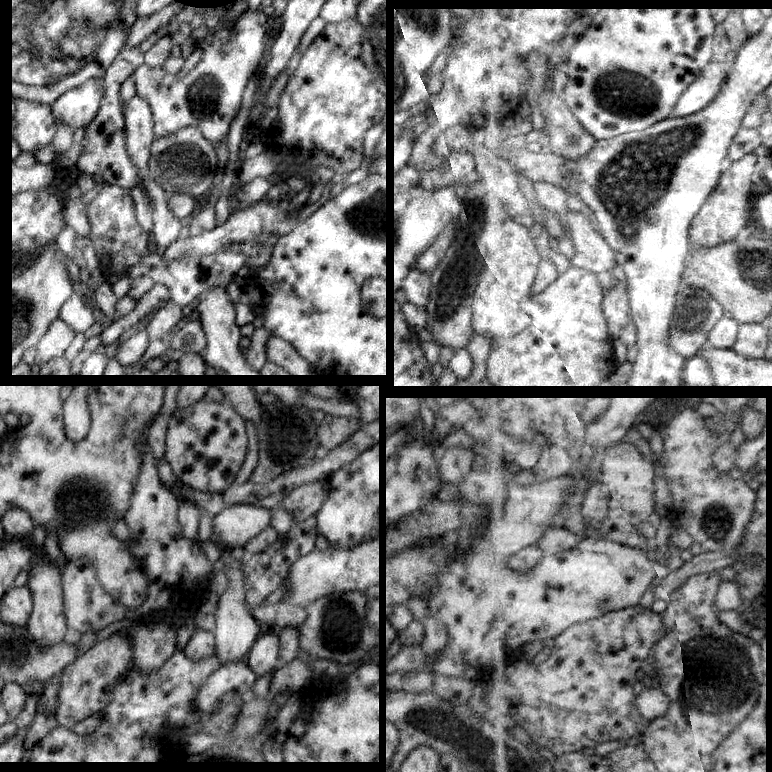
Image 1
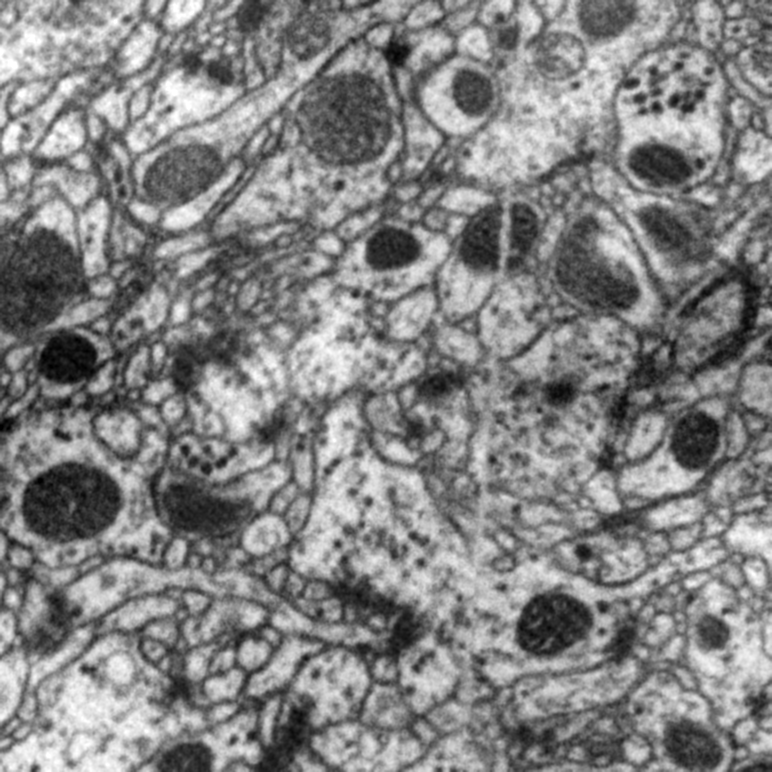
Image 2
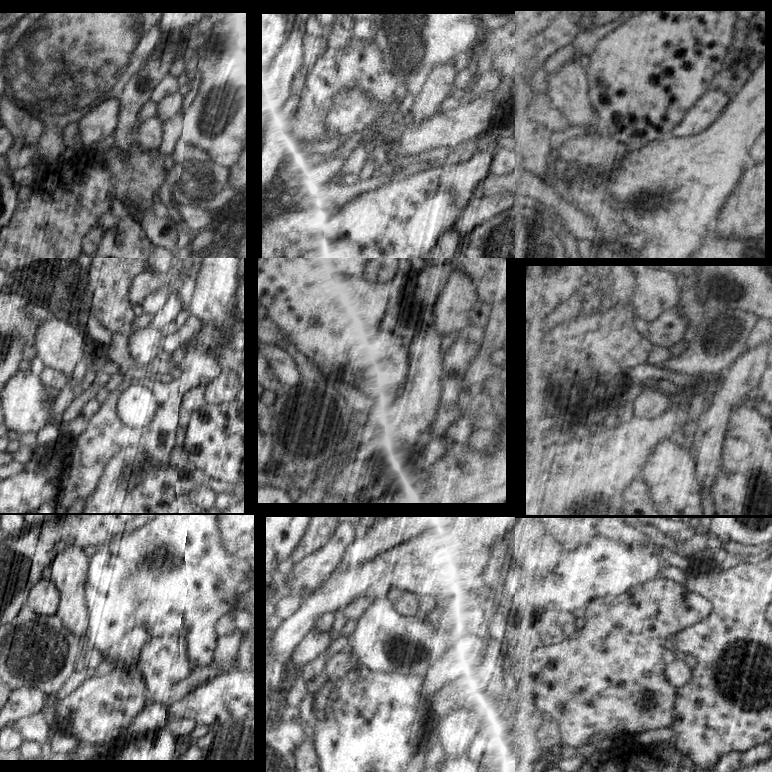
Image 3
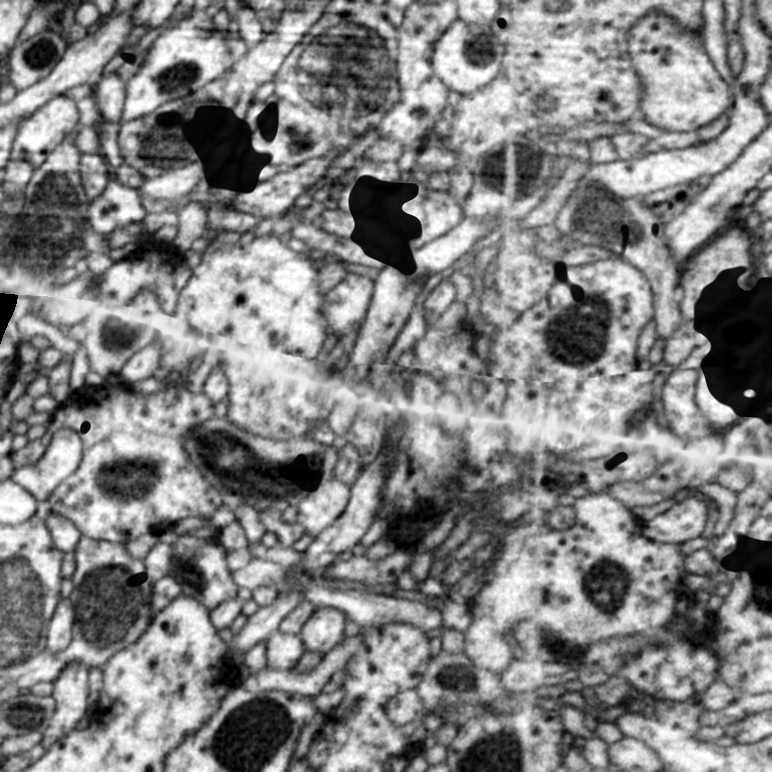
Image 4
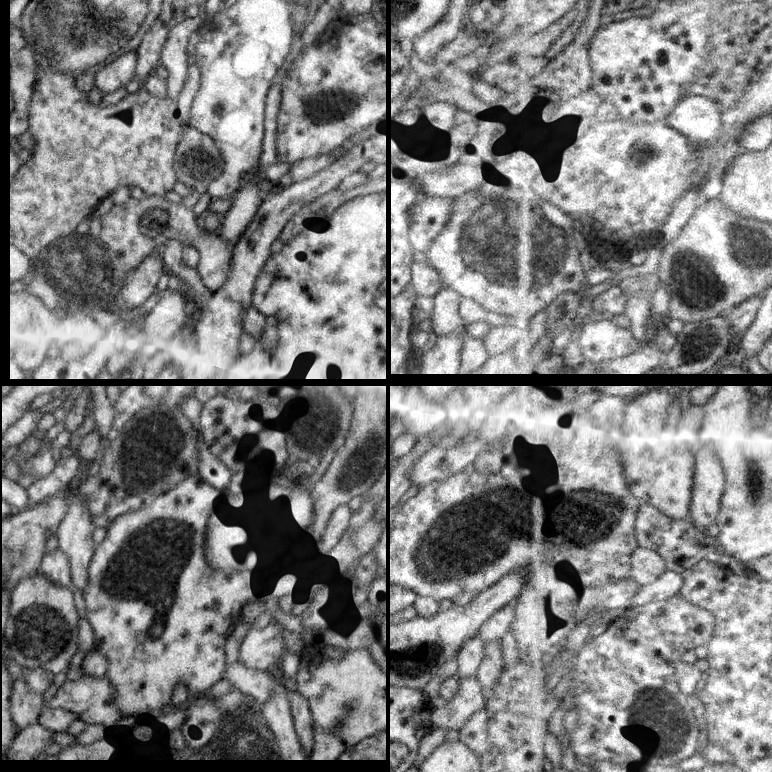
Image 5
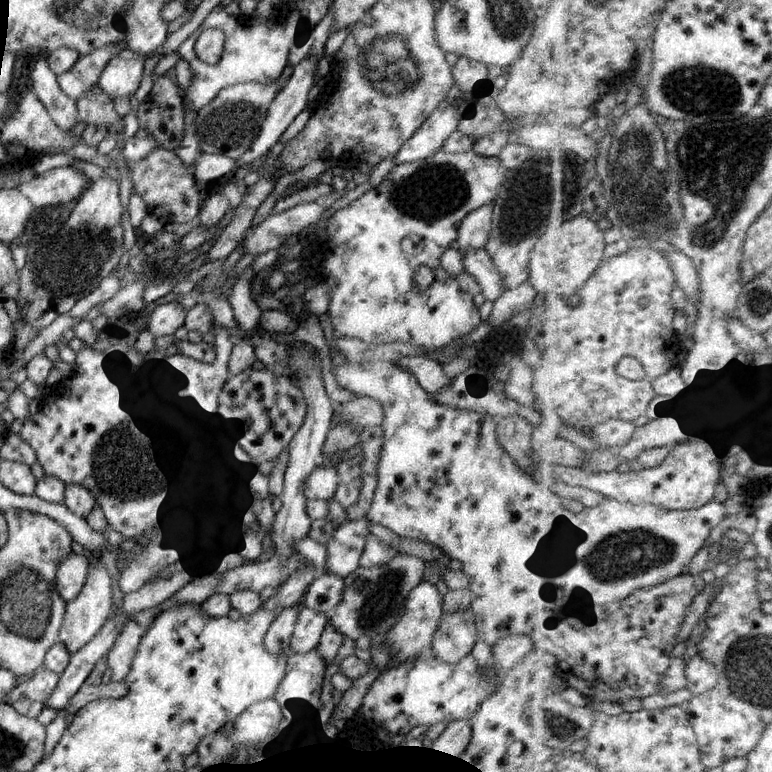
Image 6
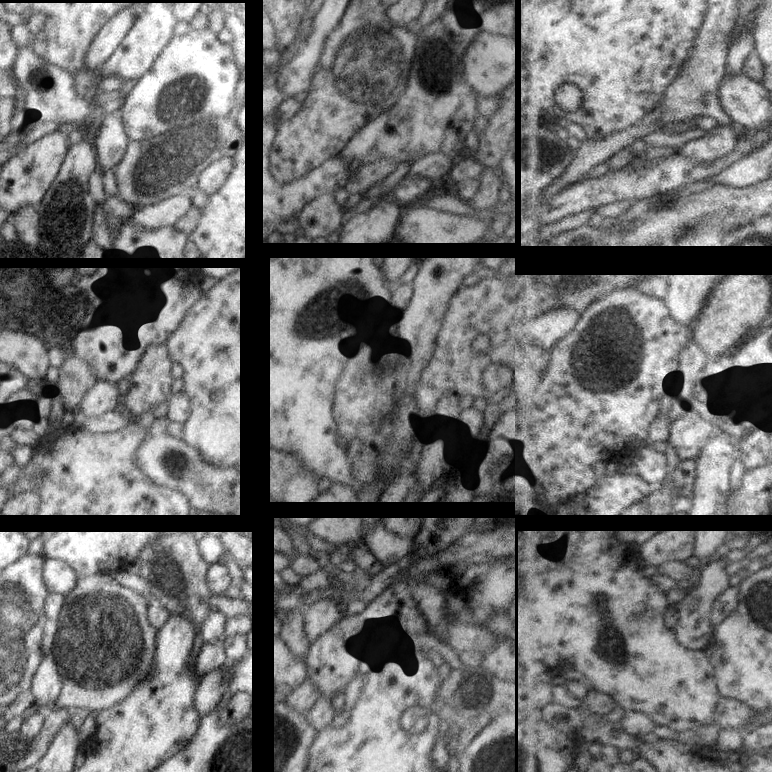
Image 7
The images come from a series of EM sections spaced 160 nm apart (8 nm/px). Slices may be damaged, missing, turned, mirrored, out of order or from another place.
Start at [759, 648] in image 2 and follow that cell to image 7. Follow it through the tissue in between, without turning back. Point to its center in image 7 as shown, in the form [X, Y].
[764, 653]

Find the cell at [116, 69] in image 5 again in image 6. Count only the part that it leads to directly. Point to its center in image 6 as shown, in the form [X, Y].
[120, 78]

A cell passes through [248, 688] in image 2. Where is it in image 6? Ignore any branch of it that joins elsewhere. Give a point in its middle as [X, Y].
[373, 599]

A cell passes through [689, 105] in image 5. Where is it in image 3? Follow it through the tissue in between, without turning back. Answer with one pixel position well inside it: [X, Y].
[705, 113]

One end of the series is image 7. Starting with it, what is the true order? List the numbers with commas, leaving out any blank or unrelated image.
7, 4, 2, 6, 1, 3, 5

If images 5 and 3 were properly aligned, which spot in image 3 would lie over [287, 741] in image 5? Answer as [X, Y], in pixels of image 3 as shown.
[291, 753]

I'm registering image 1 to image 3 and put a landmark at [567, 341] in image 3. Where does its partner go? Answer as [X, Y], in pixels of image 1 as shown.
[538, 362]

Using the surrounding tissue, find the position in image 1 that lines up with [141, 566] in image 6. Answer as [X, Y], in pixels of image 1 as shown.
[95, 606]

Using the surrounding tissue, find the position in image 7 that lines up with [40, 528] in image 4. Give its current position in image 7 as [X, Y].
[25, 566]

